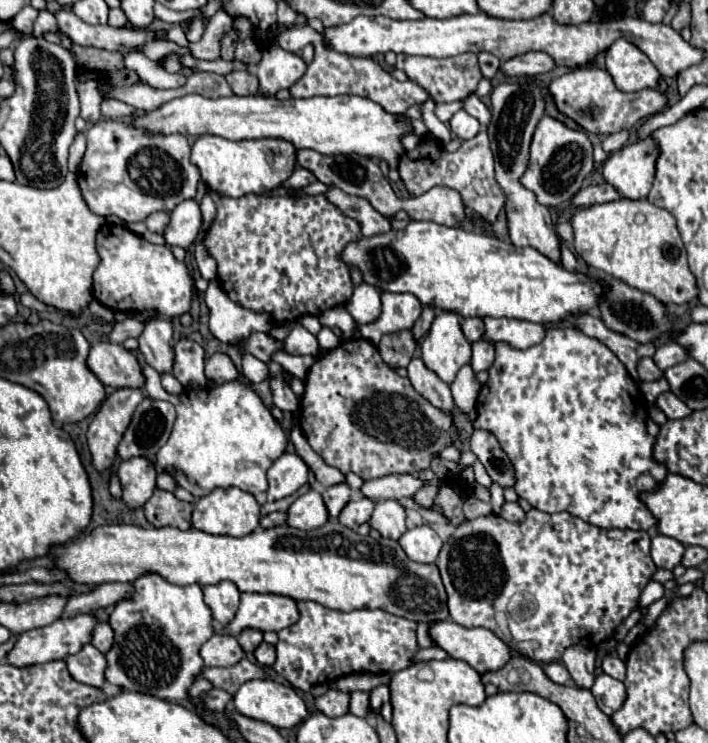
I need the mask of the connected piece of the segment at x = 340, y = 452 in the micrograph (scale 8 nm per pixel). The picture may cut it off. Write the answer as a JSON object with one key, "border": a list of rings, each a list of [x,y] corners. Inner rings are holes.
{"border":[[[365,338],[341,340],[341,344],[323,356],[319,356],[307,372],[305,392],[299,404],[299,426],[309,436],[309,446],[325,460],[325,464],[341,470],[343,474],[355,472],[363,480],[381,478],[387,474],[417,474],[429,468],[431,460],[437,458],[447,446],[459,438],[455,418],[443,414],[443,410],[431,406],[427,398],[413,390],[407,378],[401,378],[389,368],[377,346]]]}

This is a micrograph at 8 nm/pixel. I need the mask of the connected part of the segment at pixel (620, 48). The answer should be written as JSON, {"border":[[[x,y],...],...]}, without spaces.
{"border":[[[619,38],[611,44],[611,48],[607,48],[605,52],[605,66],[607,66],[607,72],[613,76],[613,82],[619,90],[623,92],[637,92],[637,90],[643,90],[643,88],[657,88],[657,80],[661,78],[659,70],[655,68],[655,64],[647,58],[645,52],[641,52],[635,44]]]}

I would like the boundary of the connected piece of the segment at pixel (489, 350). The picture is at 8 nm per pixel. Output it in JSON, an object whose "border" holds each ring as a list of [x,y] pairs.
{"border":[[[479,340],[473,344],[473,358],[471,358],[471,366],[475,372],[481,370],[489,370],[491,364],[495,360],[495,344],[489,340]]]}

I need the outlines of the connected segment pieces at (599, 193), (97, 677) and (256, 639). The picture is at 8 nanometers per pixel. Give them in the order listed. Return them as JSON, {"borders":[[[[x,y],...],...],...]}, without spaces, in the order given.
{"borders":[[[[607,182],[597,184],[597,186],[587,186],[583,190],[579,190],[579,194],[573,198],[573,204],[577,208],[585,208],[585,206],[593,206],[593,204],[603,204],[603,202],[611,202],[611,200],[619,200],[621,194]]],[[[91,644],[83,646],[83,650],[79,650],[77,654],[67,656],[65,662],[73,680],[87,686],[97,686],[97,688],[103,686],[105,682],[103,670],[107,668],[107,660],[105,654],[101,654],[95,646]]],[[[247,628],[247,630],[241,630],[241,634],[237,634],[237,640],[245,652],[253,652],[263,642],[263,632]]]]}

